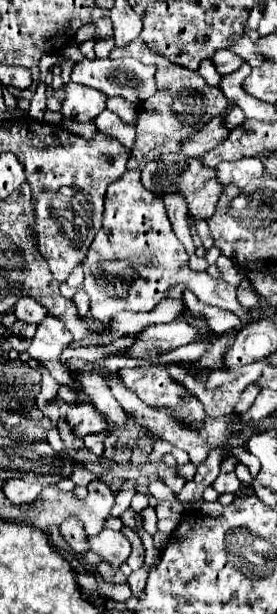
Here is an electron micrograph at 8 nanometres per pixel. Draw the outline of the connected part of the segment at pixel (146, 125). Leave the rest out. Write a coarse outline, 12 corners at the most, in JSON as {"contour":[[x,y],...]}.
{"contour":[[140,39],[120,51],[156,67],[138,107],[128,169],[142,169],[216,117],[228,99]]}

